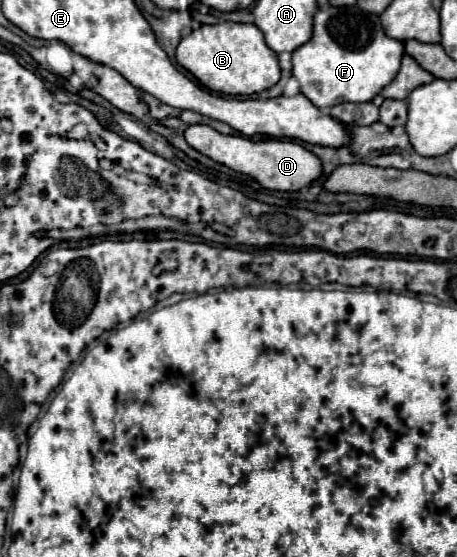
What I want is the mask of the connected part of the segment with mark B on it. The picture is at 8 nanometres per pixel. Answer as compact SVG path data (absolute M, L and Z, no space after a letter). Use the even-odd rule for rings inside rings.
M225 21L217 25L201 25L181 39L175 59L195 75L201 85L225 95L255 95L273 87L281 77L277 53L265 45L263 33L255 25L245 23Z

